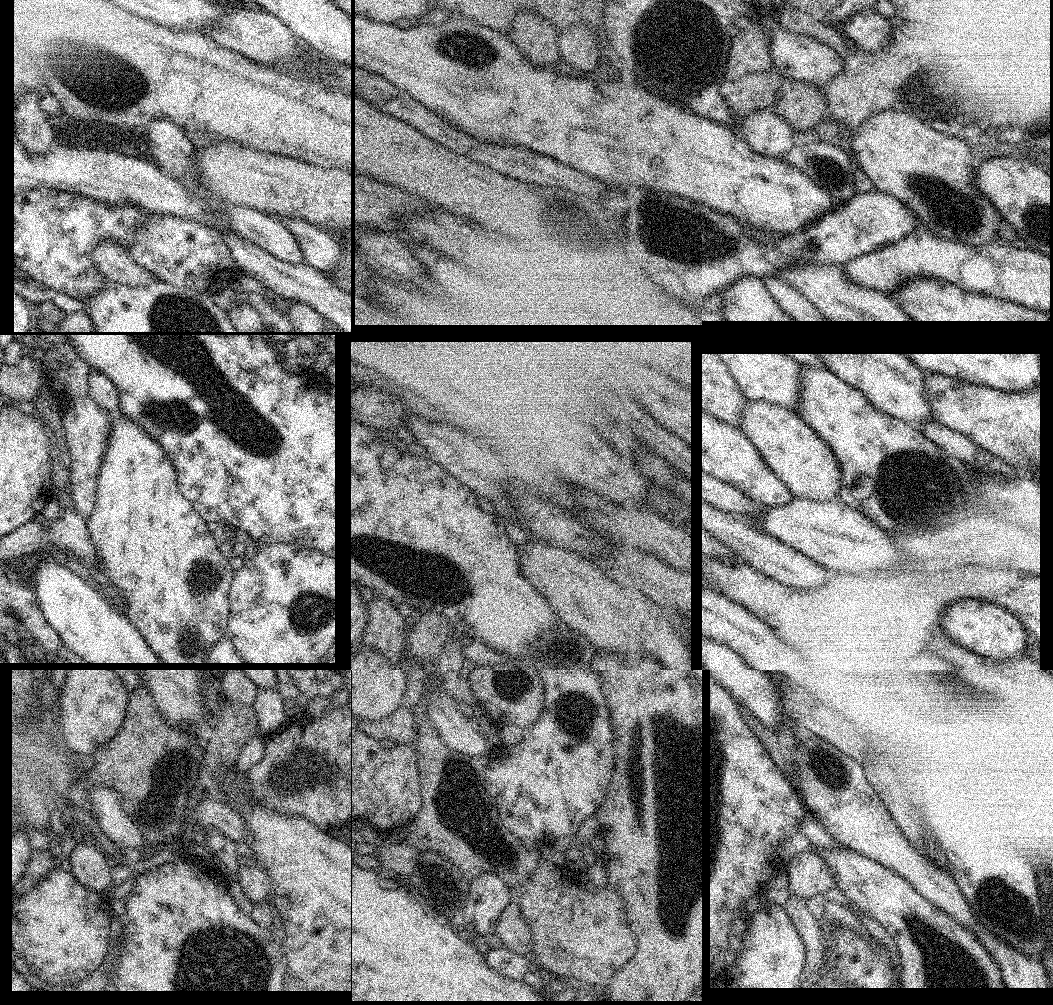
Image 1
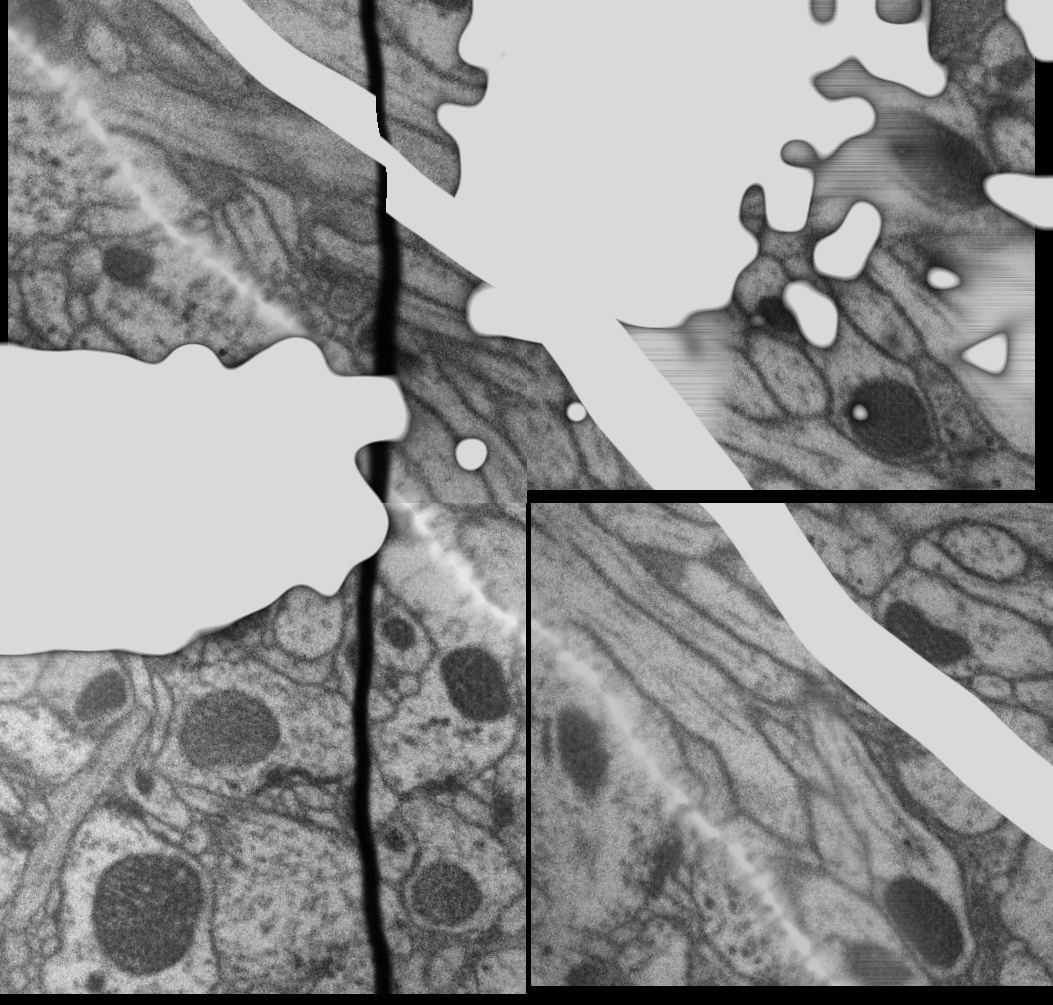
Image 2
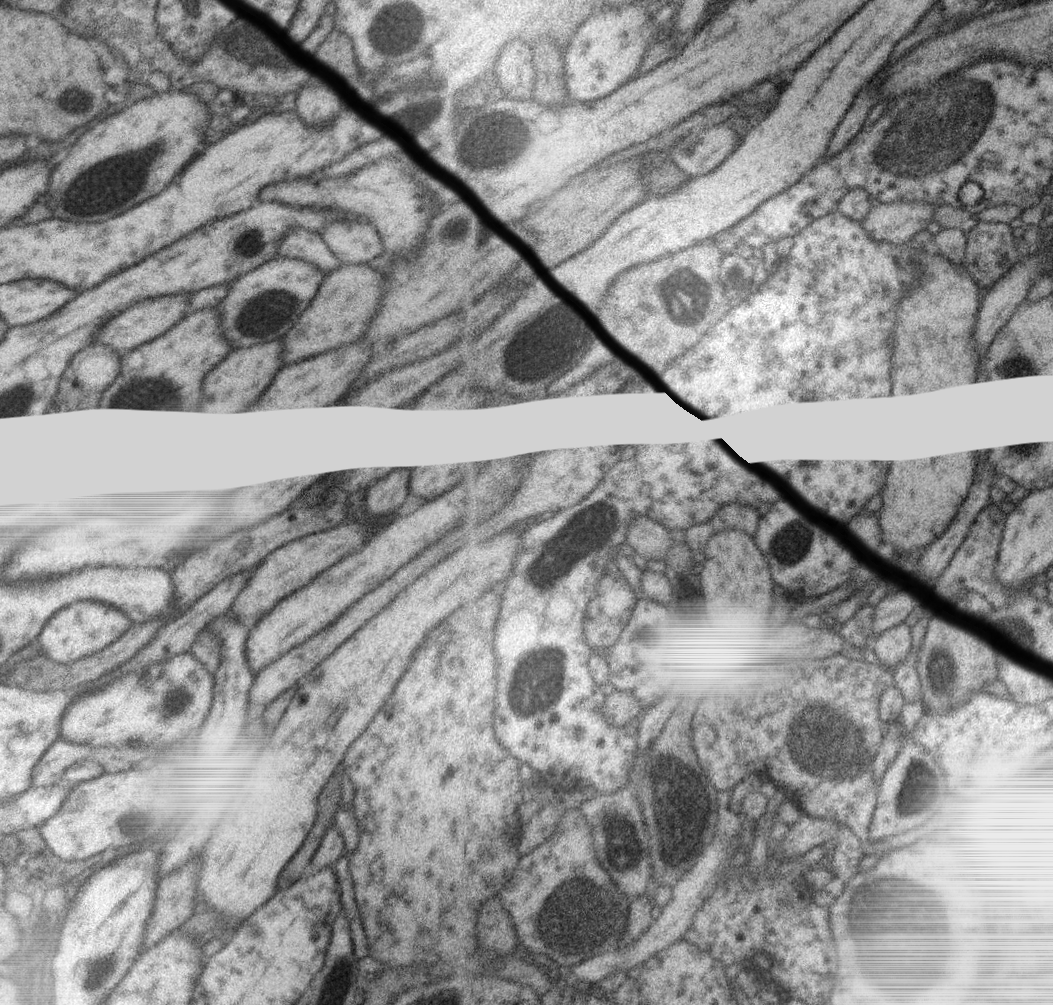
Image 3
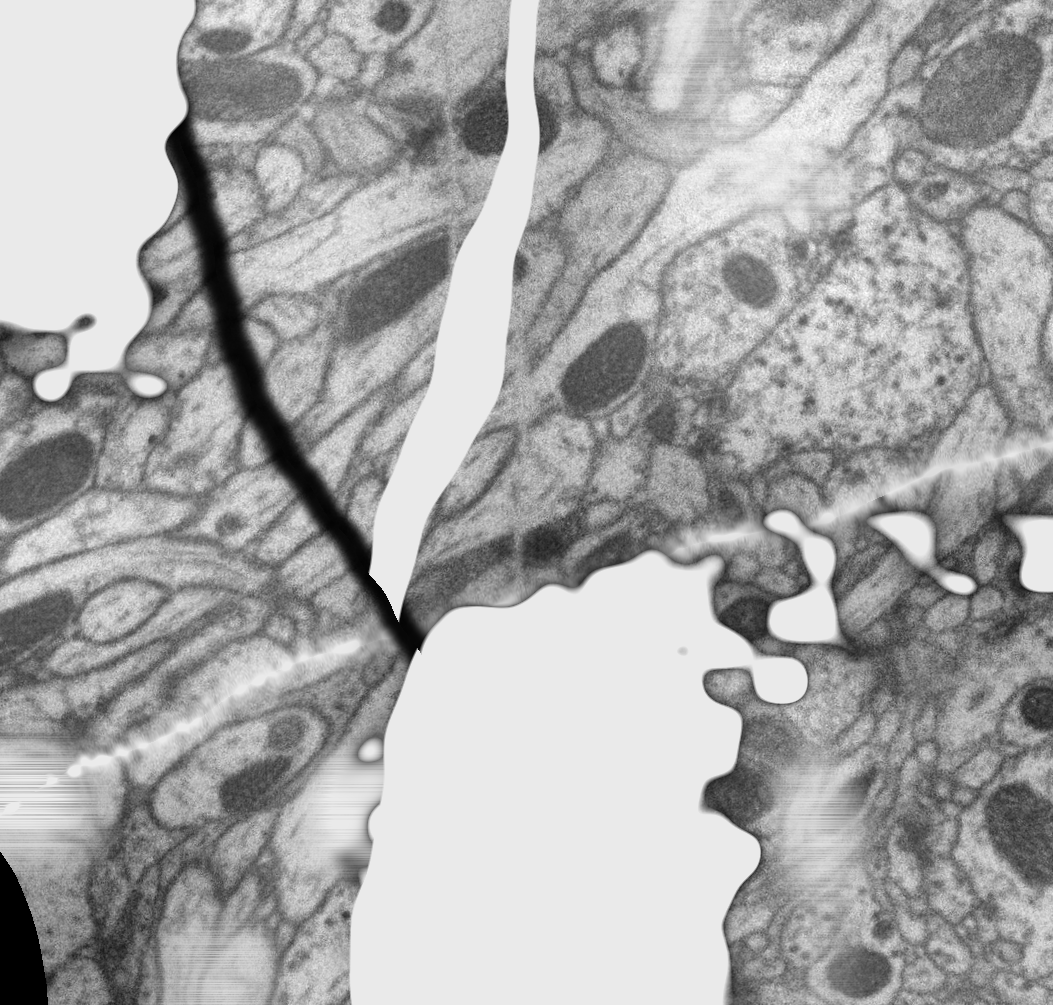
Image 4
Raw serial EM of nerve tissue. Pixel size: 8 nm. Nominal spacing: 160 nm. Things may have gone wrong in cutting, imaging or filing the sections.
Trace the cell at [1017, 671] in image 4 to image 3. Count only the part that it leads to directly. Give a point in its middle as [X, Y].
[983, 746]

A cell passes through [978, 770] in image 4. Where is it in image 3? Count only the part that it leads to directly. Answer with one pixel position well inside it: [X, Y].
[816, 730]

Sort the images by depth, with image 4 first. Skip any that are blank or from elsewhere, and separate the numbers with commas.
4, 3, 2, 1

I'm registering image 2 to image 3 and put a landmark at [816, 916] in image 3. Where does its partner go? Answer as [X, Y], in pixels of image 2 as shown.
[240, 888]

